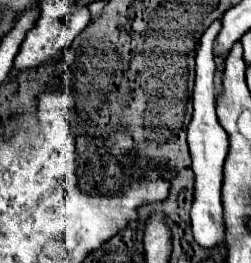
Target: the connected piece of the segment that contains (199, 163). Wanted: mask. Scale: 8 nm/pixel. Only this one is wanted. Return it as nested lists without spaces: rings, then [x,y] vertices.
[[[214,19],[210,27],[202,33],[200,37],[200,47],[196,53],[196,83],[194,83],[194,115],[188,125],[188,147],[192,155],[192,171],[194,171],[194,199],[192,199],[192,231],[194,239],[202,247],[214,247],[222,241],[224,237],[224,219],[222,219],[222,199],[220,199],[220,189],[222,189],[222,167],[224,159],[228,155],[230,143],[228,135],[222,129],[222,125],[216,119],[214,111],[214,101],[216,101],[216,63],[214,63],[214,53],[212,53],[212,43],[220,31],[222,19]]]

